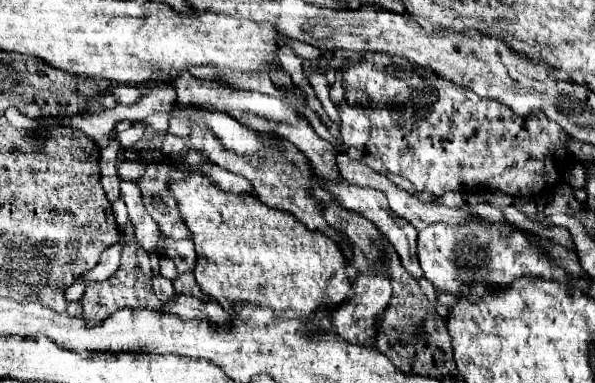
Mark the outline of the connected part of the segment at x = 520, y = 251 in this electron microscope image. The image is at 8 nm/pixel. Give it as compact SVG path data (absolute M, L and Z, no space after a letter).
M484 219L488 227L446 227L434 223L418 233L418 259L420 267L428 281L432 281L438 289L444 289L454 295L454 291L472 293L476 287L492 287L518 279L520 275L540 275L544 279L568 281L568 275L562 269L556 269L548 263L542 253L528 243L524 231L510 231L510 223L490 223Z

